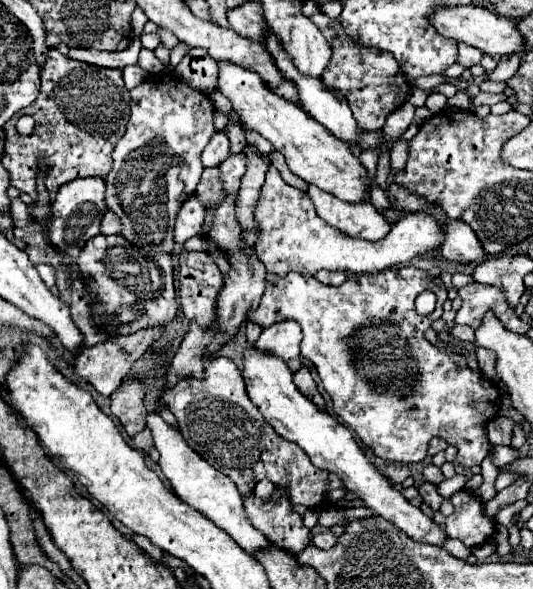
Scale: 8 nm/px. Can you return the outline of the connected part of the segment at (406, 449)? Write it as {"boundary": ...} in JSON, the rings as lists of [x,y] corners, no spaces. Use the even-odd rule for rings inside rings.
{"boundary":[[[404,266],[404,268],[390,268],[390,270],[384,270],[384,272],[378,272],[378,274],[368,274],[368,276],[356,276],[356,278],[350,278],[346,280],[342,286],[326,286],[322,282],[318,282],[314,276],[302,276],[298,272],[288,272],[286,276],[277,276],[275,274],[267,274],[266,276],[266,292],[262,294],[262,300],[258,304],[258,308],[254,310],[248,310],[248,320],[260,324],[262,328],[266,326],[272,326],[276,322],[284,322],[284,320],[296,320],[302,328],[302,342],[300,342],[300,354],[304,358],[308,358],[316,370],[318,370],[318,376],[328,392],[328,396],[332,398],[332,404],[334,404],[334,412],[340,414],[340,418],[356,432],[356,436],[370,448],[374,450],[376,456],[380,456],[382,460],[386,462],[404,462],[404,464],[410,464],[410,462],[422,462],[426,458],[426,446],[428,442],[438,436],[438,438],[444,438],[448,444],[454,444],[458,448],[458,462],[462,466],[474,466],[474,464],[480,464],[484,460],[484,456],[490,452],[490,442],[484,434],[484,424],[486,420],[492,420],[494,414],[498,414],[500,410],[500,390],[496,386],[492,386],[492,382],[484,376],[484,374],[476,374],[472,372],[470,368],[456,368],[453,360],[444,352],[444,350],[438,350],[436,346],[432,346],[426,338],[424,338],[424,332],[430,328],[432,320],[440,318],[442,316],[442,304],[446,302],[446,288],[440,284],[432,284],[428,280],[430,276],[414,266]],[[424,290],[432,290],[438,298],[436,302],[436,310],[432,312],[432,316],[418,316],[414,312],[414,300],[420,292]]]}

